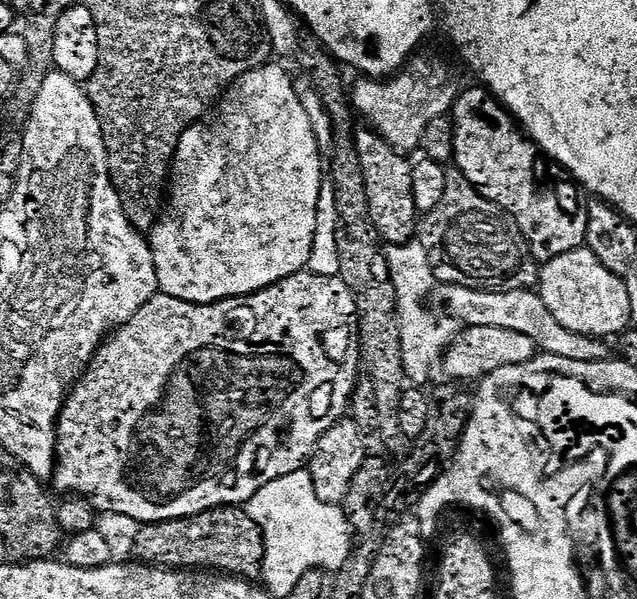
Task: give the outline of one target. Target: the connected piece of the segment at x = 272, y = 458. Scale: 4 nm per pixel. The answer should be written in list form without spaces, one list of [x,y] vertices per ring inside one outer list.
[[[309,271],[295,272],[290,278],[279,280],[260,292],[249,296],[231,296],[215,304],[191,304],[173,296],[151,296],[134,314],[111,333],[100,345],[96,355],[76,381],[64,401],[60,419],[56,421],[56,457],[51,483],[60,494],[75,494],[86,498],[97,513],[126,514],[142,526],[163,520],[180,520],[184,516],[202,514],[211,508],[244,506],[270,482],[286,474],[301,471],[316,449],[318,438],[340,420],[354,400],[358,383],[358,333],[356,330],[356,303],[346,286],[337,276],[313,276]]]

